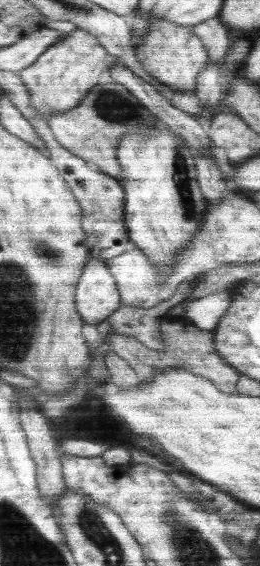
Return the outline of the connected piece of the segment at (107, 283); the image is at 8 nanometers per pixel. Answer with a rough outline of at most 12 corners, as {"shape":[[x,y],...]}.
{"shape":[[89,257],[77,281],[77,313],[101,324],[119,308],[105,260]]}

